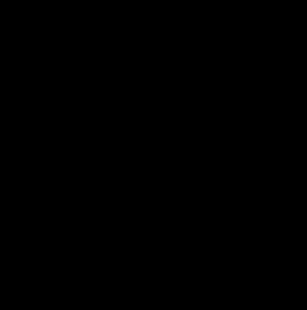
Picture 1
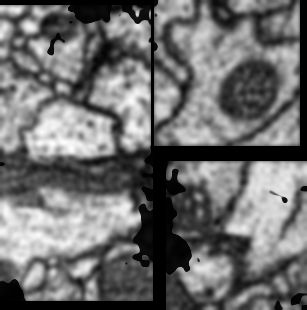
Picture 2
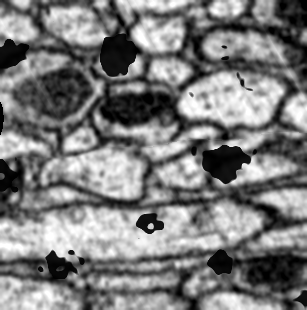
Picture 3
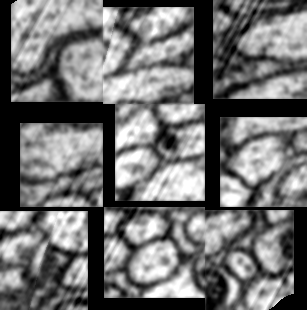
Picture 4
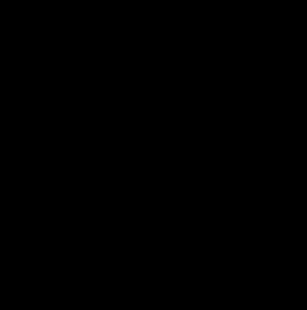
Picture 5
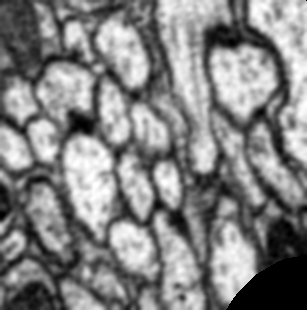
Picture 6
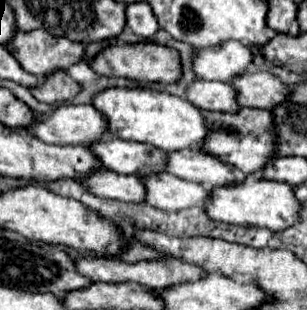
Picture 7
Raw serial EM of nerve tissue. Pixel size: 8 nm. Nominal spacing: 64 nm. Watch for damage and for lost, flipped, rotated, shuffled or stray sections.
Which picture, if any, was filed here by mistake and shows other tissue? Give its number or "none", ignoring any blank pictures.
2

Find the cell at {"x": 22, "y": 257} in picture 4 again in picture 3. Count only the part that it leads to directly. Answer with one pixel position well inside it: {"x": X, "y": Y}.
{"x": 82, "y": 139}

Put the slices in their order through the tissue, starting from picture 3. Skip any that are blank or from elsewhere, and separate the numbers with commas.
3, 7, 6, 4

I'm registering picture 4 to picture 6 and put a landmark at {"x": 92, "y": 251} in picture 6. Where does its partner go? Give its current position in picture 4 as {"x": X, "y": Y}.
{"x": 278, "y": 197}

